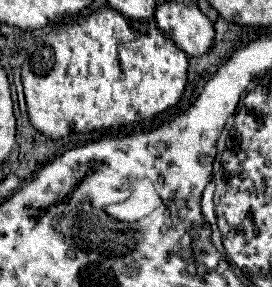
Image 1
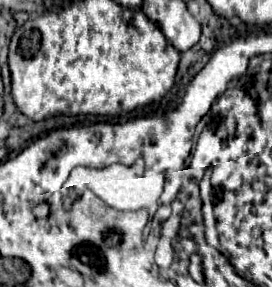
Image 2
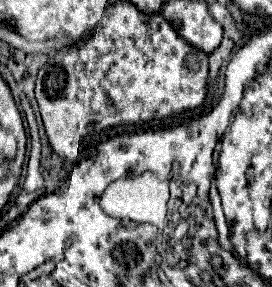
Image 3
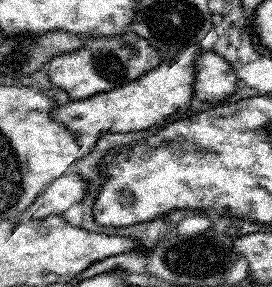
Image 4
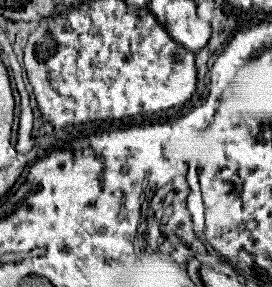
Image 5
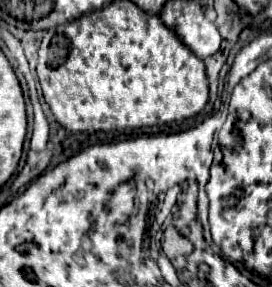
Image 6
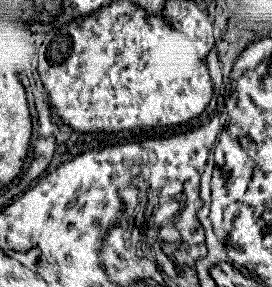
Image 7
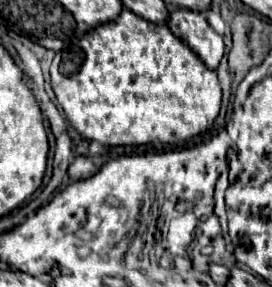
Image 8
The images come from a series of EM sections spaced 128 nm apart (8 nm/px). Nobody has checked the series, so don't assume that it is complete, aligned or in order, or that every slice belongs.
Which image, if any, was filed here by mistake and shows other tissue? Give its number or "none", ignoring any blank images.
4

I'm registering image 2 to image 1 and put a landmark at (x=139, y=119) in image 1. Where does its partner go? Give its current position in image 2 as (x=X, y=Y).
(x=119, y=108)

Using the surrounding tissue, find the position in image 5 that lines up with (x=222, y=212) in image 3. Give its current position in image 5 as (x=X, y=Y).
(x=201, y=209)

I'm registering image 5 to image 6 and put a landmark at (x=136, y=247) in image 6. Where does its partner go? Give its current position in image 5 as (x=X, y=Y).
(x=127, y=239)

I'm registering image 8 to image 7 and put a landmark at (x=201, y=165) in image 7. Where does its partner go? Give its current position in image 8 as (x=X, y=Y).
(x=213, y=176)

